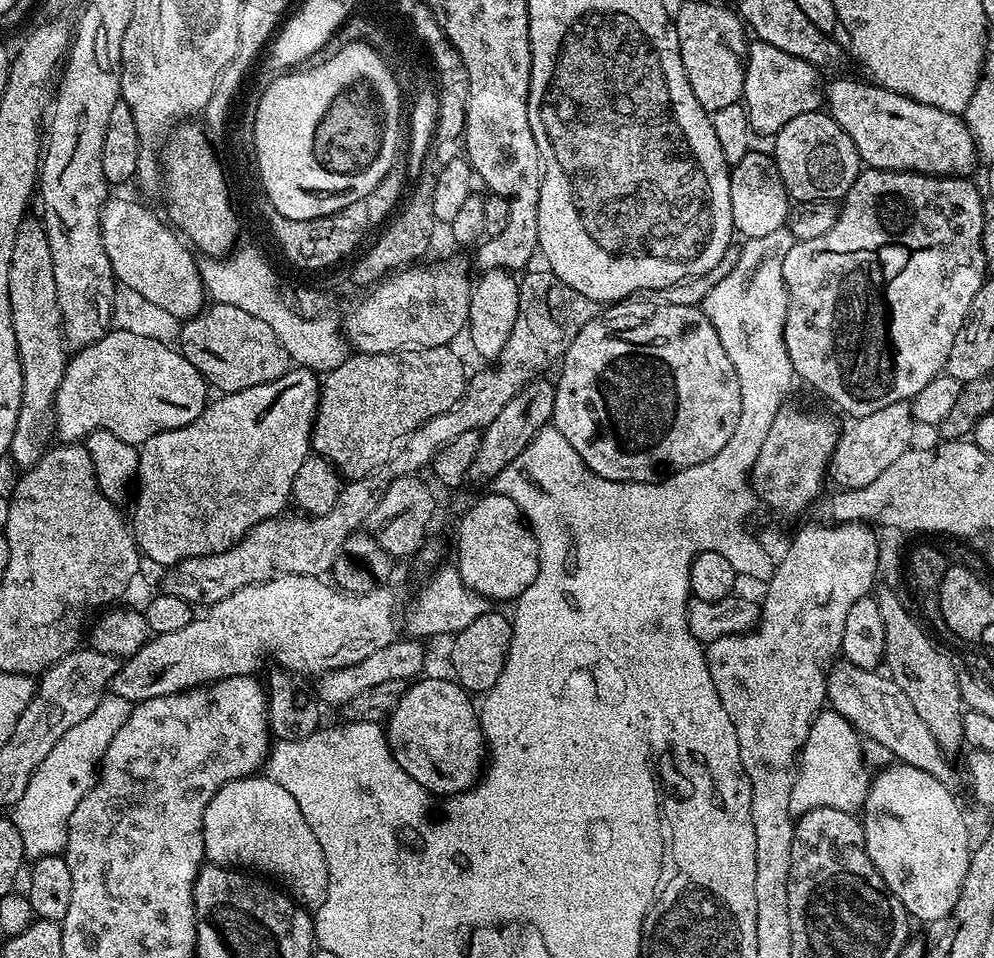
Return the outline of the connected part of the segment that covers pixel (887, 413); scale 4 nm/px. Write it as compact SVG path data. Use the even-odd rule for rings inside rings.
M909 401L896 402L885 409L876 410L872 414L857 417L843 427L840 439L833 450L830 463L830 476L836 479L841 489L870 486L886 466L891 466L907 448L913 447L912 434L916 423Z

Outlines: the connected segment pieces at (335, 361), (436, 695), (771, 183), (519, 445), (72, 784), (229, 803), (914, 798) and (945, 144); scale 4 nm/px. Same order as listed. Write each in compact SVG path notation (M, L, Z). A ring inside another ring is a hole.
M252 248L237 251L231 257L232 272L201 271L200 282L205 293L213 297L215 303L226 306L238 306L238 310L246 310L246 314L254 314L254 318L262 318L270 330L282 342L288 352L289 361L293 365L308 368L317 374L327 374L346 359L346 341L339 323L331 320L331 315L301 316L291 303L284 301L280 293L280 284L276 281L276 272Z
M420 678L409 683L386 721L388 745L402 770L437 798L473 787L486 764L477 705L455 680Z
M749 150L742 162L730 168L730 214L732 227L744 238L761 238L774 235L779 228L785 227L790 197L782 182L775 159L764 152Z
M539 378L530 381L514 398L506 404L505 409L487 428L481 431L478 452L471 463L469 479L474 482L494 480L502 469L526 450L526 446L546 427L552 419L554 410L555 383L551 379Z
M105 695L104 699L98 702L98 706L94 706L94 714L89 714L83 722L78 722L78 726L73 726L71 730L66 730L66 734L58 738L54 750L46 754L42 766L34 770L34 778L30 778L22 798L18 798L18 802L10 812L12 823L15 824L18 834L22 834L24 855L29 861L35 862L43 856L58 856L63 853L64 841L68 839L70 816L74 814L74 808L78 806L78 802L82 802L85 794L95 786L100 762L106 754L106 746L110 746L110 738L114 738L122 722L126 722L129 711L129 700L121 696Z
M253 774L226 782L210 798L204 815L204 855L222 868L255 870L268 878L277 876L279 883L309 910L320 908L326 902L326 854L322 854L314 830L310 830L310 822L298 810L298 802L267 775Z
M892 762L876 774L871 777L862 809L866 854L913 921L947 921L954 910L954 902L958 902L958 894L962 894L970 855L968 824L960 813L960 804L952 797L945 781L926 774L926 770L918 770L918 766Z
M836 80L833 84L831 81L826 88L826 111L842 130L846 130L846 134L850 134L850 142L854 142L858 150L861 165L891 172L921 172L927 176L969 175L968 171L978 163L977 147L971 130L957 113L926 106L878 84L861 80Z

